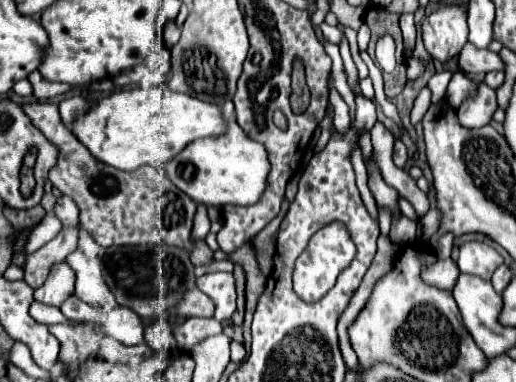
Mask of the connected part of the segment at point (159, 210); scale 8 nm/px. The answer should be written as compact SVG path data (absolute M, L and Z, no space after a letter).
M32 102L22 104L24 114L32 124L60 150L60 164L50 172L50 182L62 194L70 196L80 210L80 226L90 232L90 236L100 246L132 246L140 242L172 244L182 246L190 252L194 266L208 264L213 258L212 251L204 240L191 239L192 220L196 214L196 202L180 192L160 168L140 166L132 172L116 170L108 164L100 164L90 156L88 148L76 140L76 136L60 120L56 104Z

